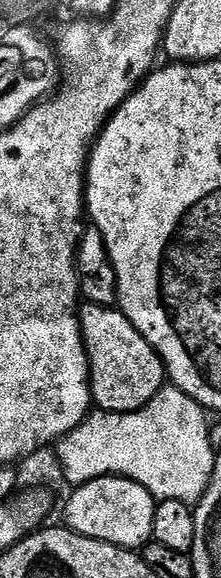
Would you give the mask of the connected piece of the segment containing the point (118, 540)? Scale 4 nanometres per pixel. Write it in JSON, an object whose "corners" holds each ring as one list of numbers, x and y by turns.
{"corners":[[102,477,79,485,67,501,66,528,82,537,104,541,118,549,138,550,152,540,155,498,149,490,128,477]]}

